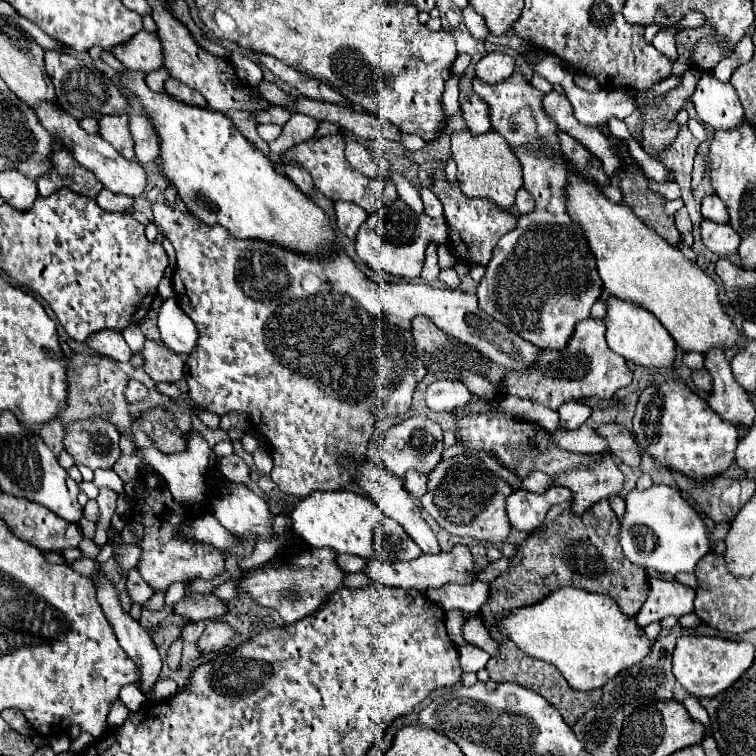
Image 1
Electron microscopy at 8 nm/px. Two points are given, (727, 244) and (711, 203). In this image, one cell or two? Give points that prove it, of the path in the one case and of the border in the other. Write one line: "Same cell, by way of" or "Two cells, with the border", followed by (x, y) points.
Two cells, with the border (703, 219), (712, 220), (712, 222), (720, 224), (730, 223)

